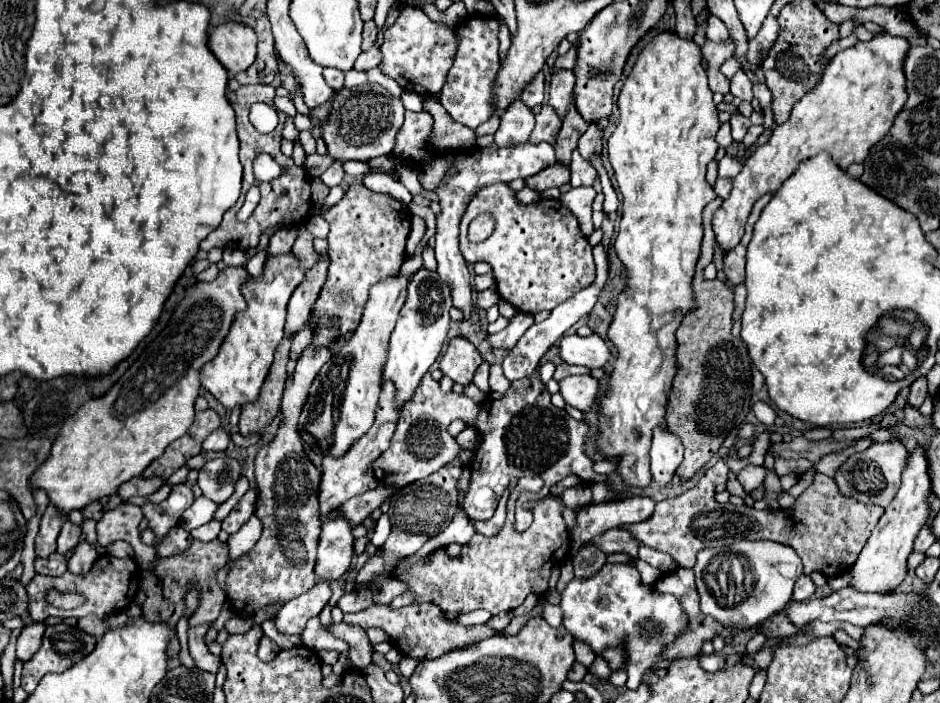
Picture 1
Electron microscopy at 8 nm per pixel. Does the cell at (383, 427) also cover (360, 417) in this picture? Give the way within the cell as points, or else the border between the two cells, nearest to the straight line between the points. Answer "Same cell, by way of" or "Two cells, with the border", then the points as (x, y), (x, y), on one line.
Two cells, with the border (324, 455), (332, 455), (333, 457), (343, 456), (352, 447), (352, 444), (358, 438), (364, 436), (373, 426), (384, 382)

